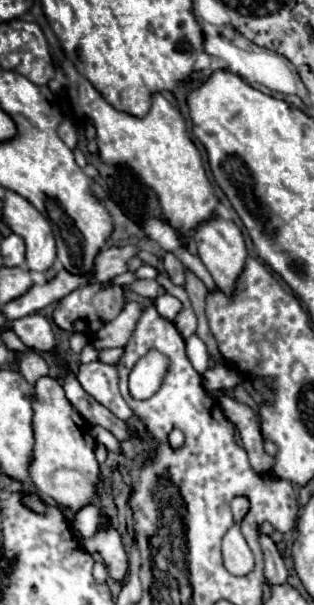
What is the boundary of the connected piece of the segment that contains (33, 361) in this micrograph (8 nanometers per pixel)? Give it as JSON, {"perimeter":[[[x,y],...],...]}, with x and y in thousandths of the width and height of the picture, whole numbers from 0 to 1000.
{"perimeter":[[[102,579],[80,582],[80,585],[61,585],[54,605],[61,605],[61,615],[73,618],[73,625],[99,638],[105,638],[105,631],[118,631],[118,625],[131,625],[131,621],[150,618],[150,598],[127,585]]]}

